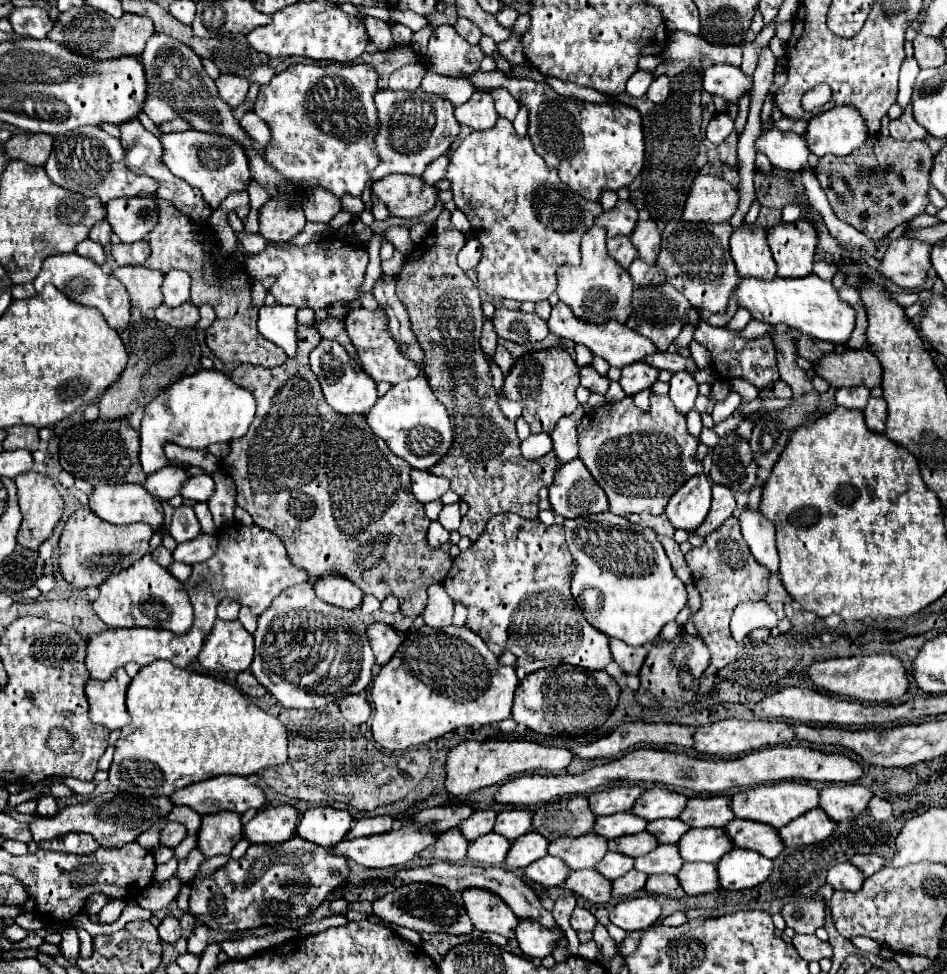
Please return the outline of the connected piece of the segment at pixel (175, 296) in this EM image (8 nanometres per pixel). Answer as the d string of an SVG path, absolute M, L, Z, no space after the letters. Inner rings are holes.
M171 270L165 274L163 282L163 296L165 304L169 308L177 308L183 302L189 302L189 290L191 290L191 276L183 270Z

